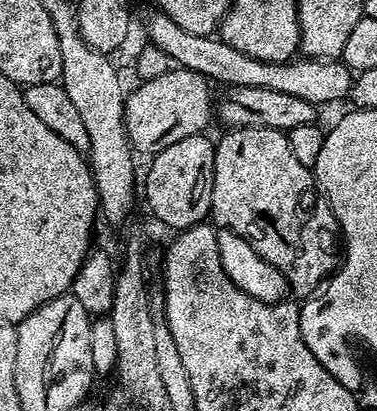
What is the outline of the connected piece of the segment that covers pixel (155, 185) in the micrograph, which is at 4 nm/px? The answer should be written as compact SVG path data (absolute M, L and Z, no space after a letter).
M209 134L193 135L192 137L184 137L184 141L176 141L176 145L168 145L168 149L164 149L159 155L153 156L149 160L150 168L146 171L146 203L150 206L150 211L163 223L166 227L174 227L175 232L187 231L192 225L207 222L210 215L210 206L212 205L212 181L214 180L214 145L215 140L209 139Z

